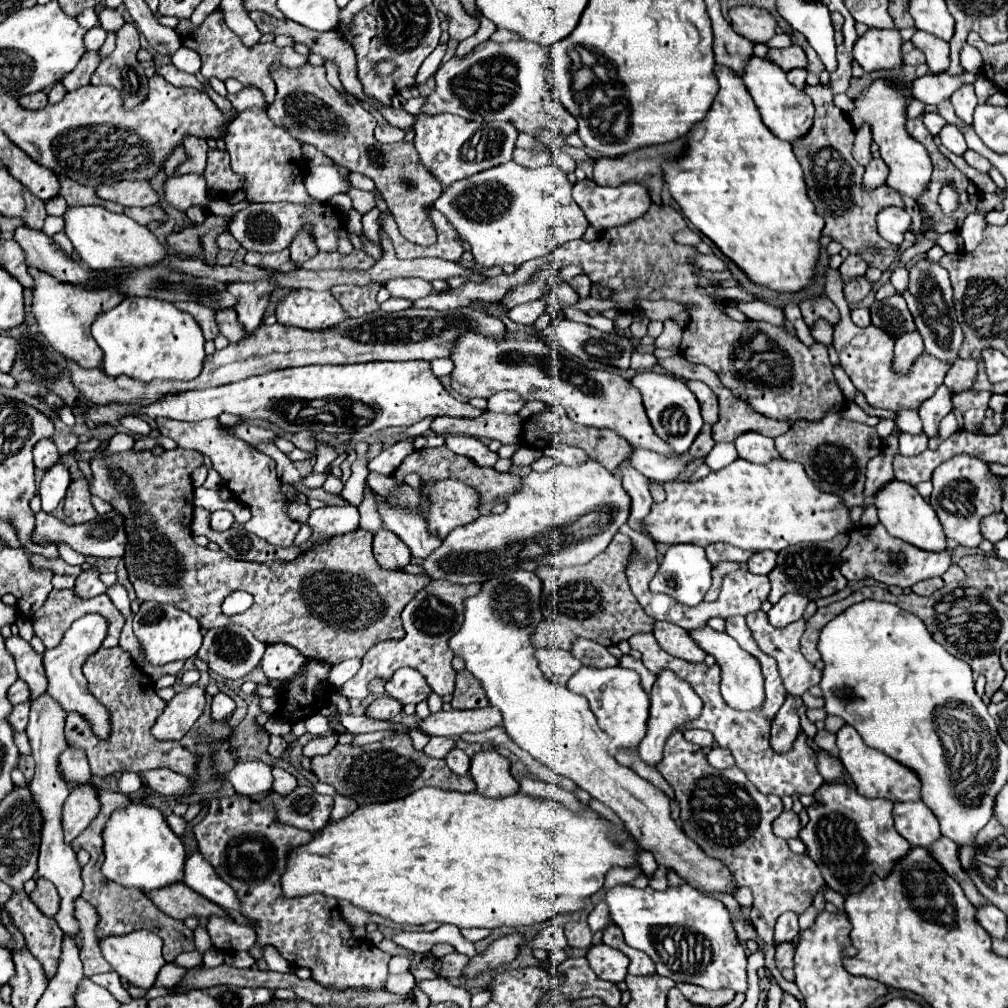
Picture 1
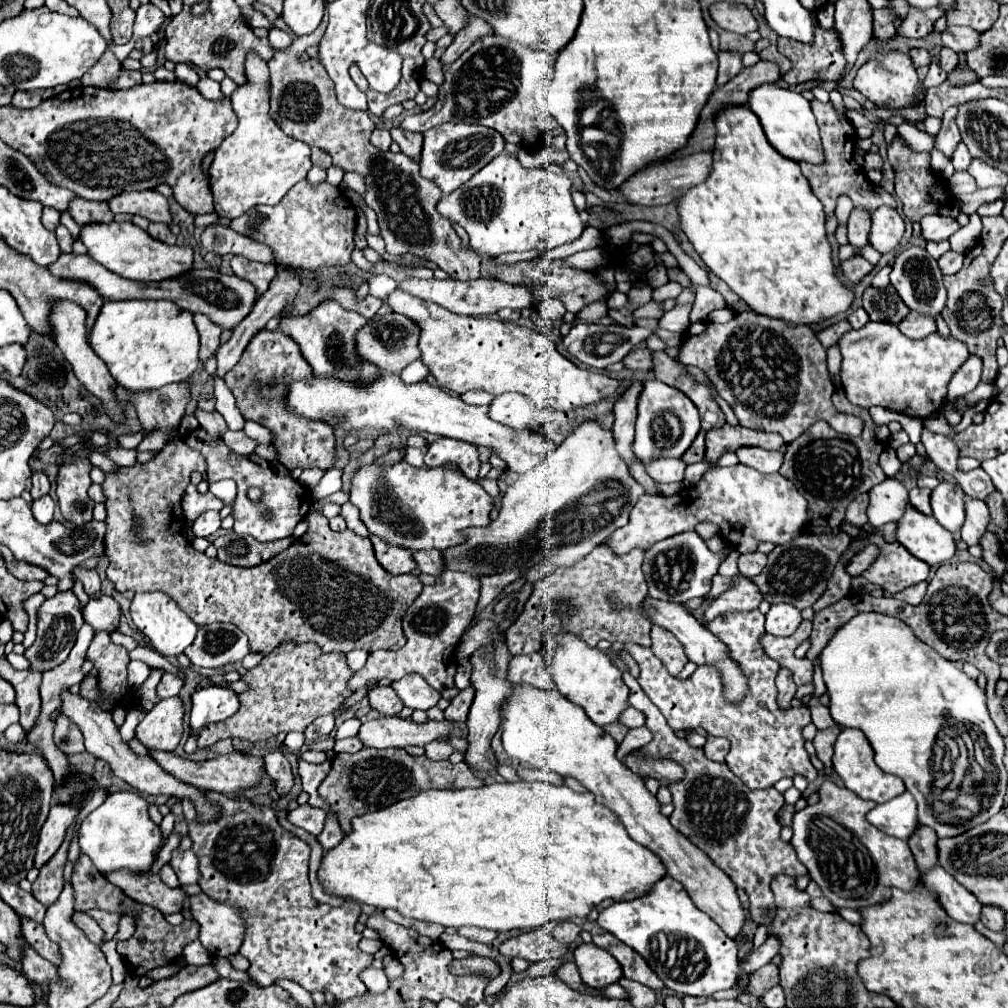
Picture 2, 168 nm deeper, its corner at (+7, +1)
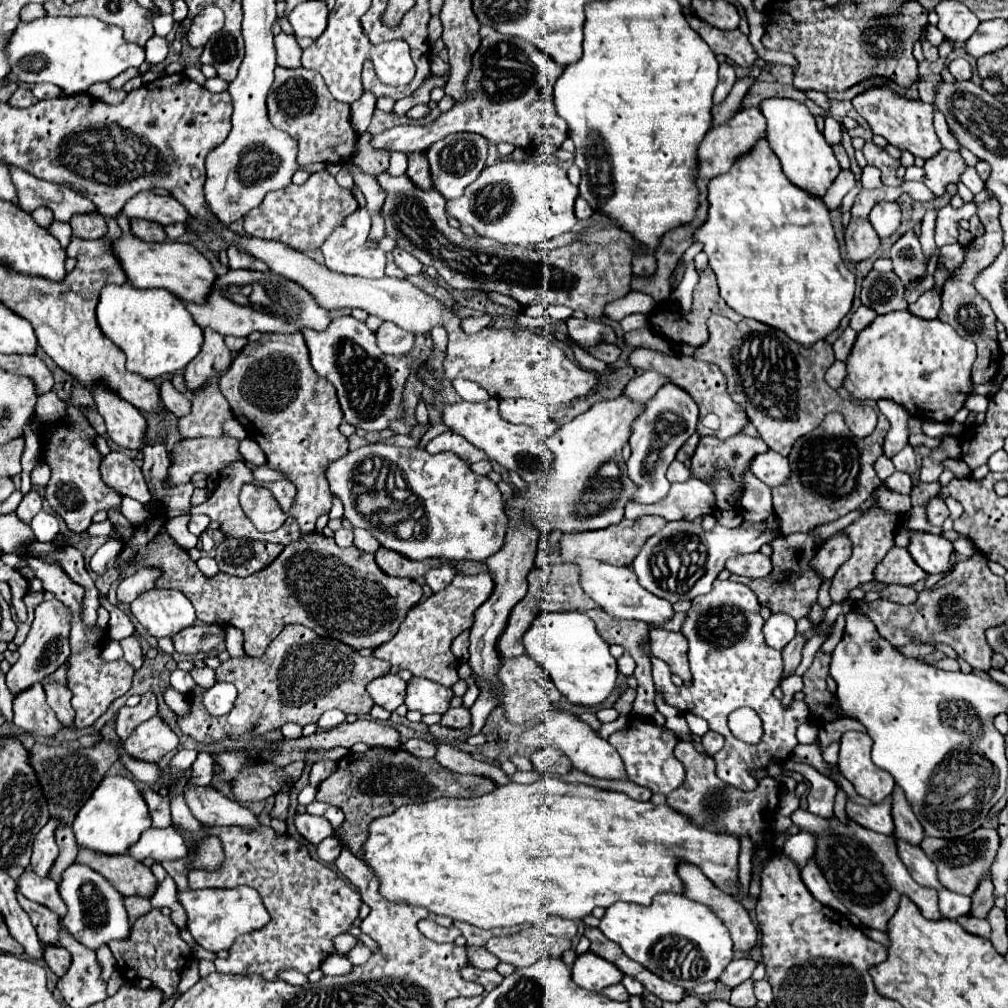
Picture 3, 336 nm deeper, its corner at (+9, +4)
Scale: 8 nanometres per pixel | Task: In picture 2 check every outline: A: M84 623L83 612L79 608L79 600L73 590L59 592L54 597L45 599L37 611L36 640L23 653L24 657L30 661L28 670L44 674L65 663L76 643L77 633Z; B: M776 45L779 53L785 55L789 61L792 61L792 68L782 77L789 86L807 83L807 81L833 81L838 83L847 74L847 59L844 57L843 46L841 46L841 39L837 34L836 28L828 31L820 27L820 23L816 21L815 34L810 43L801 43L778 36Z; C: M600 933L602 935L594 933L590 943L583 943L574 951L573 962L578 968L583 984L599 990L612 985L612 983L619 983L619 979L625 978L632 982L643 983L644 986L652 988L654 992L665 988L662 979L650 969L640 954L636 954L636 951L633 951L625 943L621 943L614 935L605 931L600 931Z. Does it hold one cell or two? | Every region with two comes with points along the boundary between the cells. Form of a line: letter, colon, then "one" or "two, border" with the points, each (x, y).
A: one
B: one
C: two, border (591, 942), (603, 948), (619, 964), (623, 977)

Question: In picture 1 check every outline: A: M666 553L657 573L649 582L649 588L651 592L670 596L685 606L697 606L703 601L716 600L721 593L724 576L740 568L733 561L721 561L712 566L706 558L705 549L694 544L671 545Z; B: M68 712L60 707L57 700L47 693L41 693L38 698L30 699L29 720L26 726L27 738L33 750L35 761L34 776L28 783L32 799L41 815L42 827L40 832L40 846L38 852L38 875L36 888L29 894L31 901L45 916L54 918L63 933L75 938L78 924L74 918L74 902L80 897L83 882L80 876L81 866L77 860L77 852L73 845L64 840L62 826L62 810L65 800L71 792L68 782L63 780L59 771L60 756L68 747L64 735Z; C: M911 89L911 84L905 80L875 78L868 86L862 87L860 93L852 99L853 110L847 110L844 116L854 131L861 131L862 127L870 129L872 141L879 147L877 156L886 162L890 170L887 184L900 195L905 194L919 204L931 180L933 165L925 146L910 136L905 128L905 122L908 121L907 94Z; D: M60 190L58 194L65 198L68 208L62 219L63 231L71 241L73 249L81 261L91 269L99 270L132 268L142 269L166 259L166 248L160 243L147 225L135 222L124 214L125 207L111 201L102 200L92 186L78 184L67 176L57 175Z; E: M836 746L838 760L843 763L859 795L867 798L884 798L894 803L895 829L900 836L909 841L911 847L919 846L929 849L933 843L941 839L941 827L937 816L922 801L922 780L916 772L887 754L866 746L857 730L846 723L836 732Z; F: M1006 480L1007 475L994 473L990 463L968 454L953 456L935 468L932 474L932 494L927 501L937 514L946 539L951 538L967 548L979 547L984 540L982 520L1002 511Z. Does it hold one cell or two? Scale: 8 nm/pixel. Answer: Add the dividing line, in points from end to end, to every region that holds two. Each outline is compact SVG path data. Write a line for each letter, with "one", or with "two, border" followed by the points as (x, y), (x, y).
A: two, border (712, 566), (710, 571), (711, 586), (706, 591), (704, 600)
B: two, border (40, 878), (48, 879), (58, 893), (59, 907), (54, 917)
C: one
D: two, border (69, 207), (71, 205), (96, 204), (103, 205), (113, 212), (123, 213)
E: two, border (921, 801), (907, 801), (894, 803)
F: one

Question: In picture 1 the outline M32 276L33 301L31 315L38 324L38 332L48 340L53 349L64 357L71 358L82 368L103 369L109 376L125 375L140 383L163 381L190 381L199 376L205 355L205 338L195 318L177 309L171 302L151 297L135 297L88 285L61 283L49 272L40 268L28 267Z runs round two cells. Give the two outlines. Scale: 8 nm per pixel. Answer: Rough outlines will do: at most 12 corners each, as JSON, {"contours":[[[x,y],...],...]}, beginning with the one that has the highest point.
{"contours":[[[40,268],[31,315],[56,352],[102,369],[90,326],[128,295]],[[128,296],[90,329],[102,369],[199,376],[206,341],[166,300]]]}

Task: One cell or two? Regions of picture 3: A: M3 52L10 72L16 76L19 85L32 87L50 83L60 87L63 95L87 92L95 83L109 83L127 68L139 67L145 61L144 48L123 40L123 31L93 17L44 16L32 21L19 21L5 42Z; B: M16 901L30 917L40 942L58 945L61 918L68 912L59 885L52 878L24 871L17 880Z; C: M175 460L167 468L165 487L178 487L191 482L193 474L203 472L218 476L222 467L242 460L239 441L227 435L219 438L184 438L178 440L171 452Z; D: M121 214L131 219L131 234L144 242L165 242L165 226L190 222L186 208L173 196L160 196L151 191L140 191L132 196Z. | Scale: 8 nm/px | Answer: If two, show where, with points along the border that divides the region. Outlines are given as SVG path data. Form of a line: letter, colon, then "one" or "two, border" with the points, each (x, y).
A: one
B: two, border (17, 891), (33, 901), (45, 905), (60, 919)
C: one
D: two, border (131, 219), (147, 219), (156, 221), (164, 226)

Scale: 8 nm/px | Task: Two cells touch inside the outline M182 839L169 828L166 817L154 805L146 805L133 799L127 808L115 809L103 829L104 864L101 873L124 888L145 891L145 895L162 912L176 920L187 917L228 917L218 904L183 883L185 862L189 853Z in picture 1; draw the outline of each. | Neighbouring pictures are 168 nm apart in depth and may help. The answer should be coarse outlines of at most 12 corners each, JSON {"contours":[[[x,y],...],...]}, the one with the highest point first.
{"contours":[[[133,799],[103,829],[101,873],[124,888],[183,883],[189,853]],[[184,883],[145,892],[176,920],[228,917]]]}

